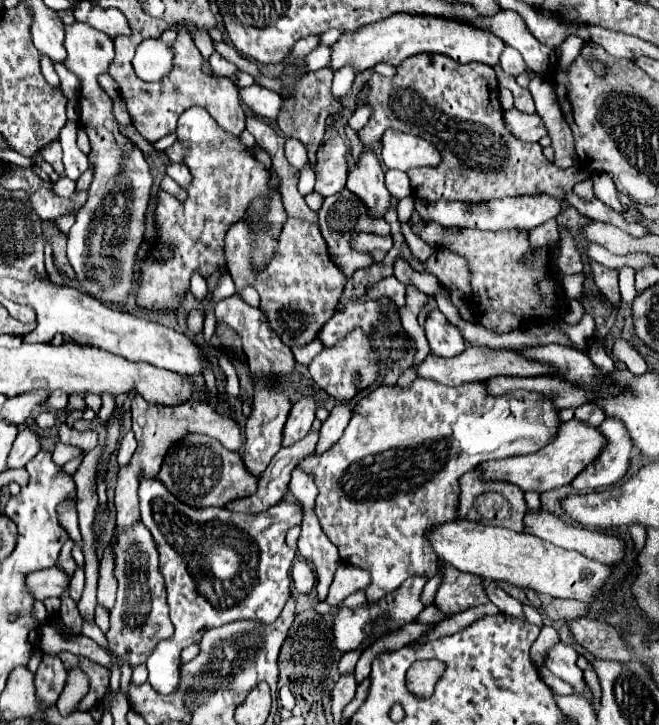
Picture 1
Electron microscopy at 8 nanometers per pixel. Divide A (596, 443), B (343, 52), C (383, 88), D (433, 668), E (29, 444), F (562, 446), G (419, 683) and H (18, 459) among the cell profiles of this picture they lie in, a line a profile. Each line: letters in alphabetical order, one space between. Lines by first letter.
A F
B
C
D G
E H

